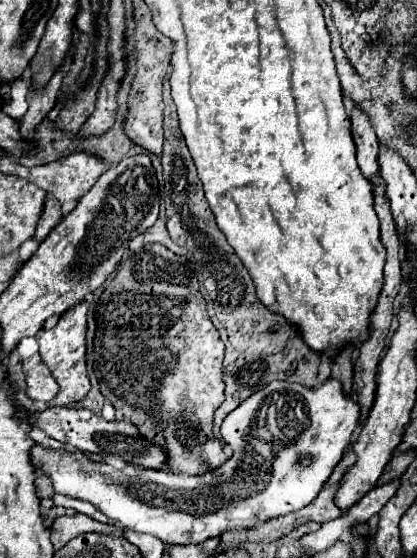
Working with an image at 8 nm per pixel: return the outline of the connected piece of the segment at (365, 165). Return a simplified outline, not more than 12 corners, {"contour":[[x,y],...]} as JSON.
{"contour":[[352,107],[358,167],[372,179],[380,171],[378,137],[368,115]]}

